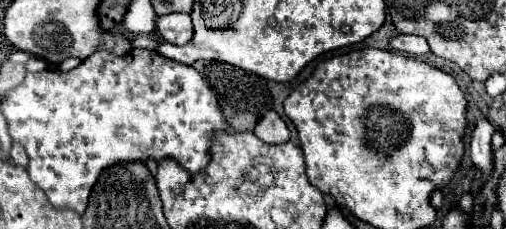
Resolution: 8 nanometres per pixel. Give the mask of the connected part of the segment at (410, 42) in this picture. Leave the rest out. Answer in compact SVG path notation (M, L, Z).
M403 33L389 39L389 49L391 51L401 51L401 53L411 53L411 55L429 53L429 45L427 45L427 41L423 37L419 37L419 35L403 35Z

